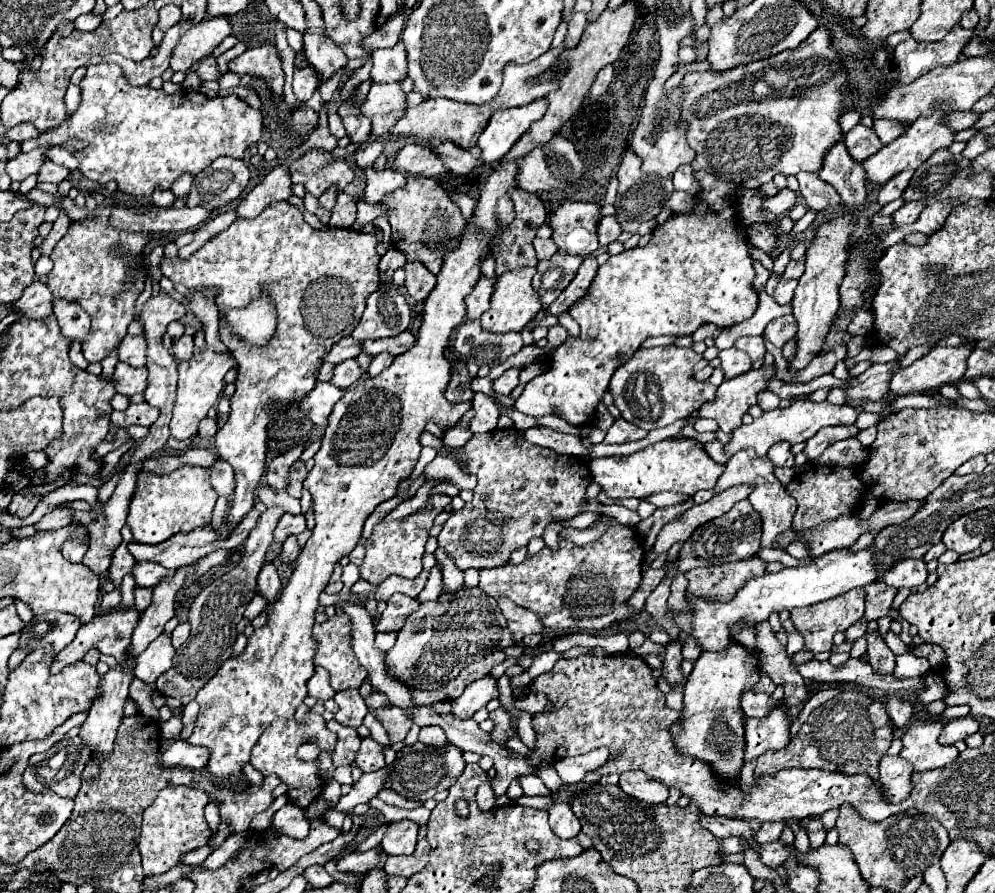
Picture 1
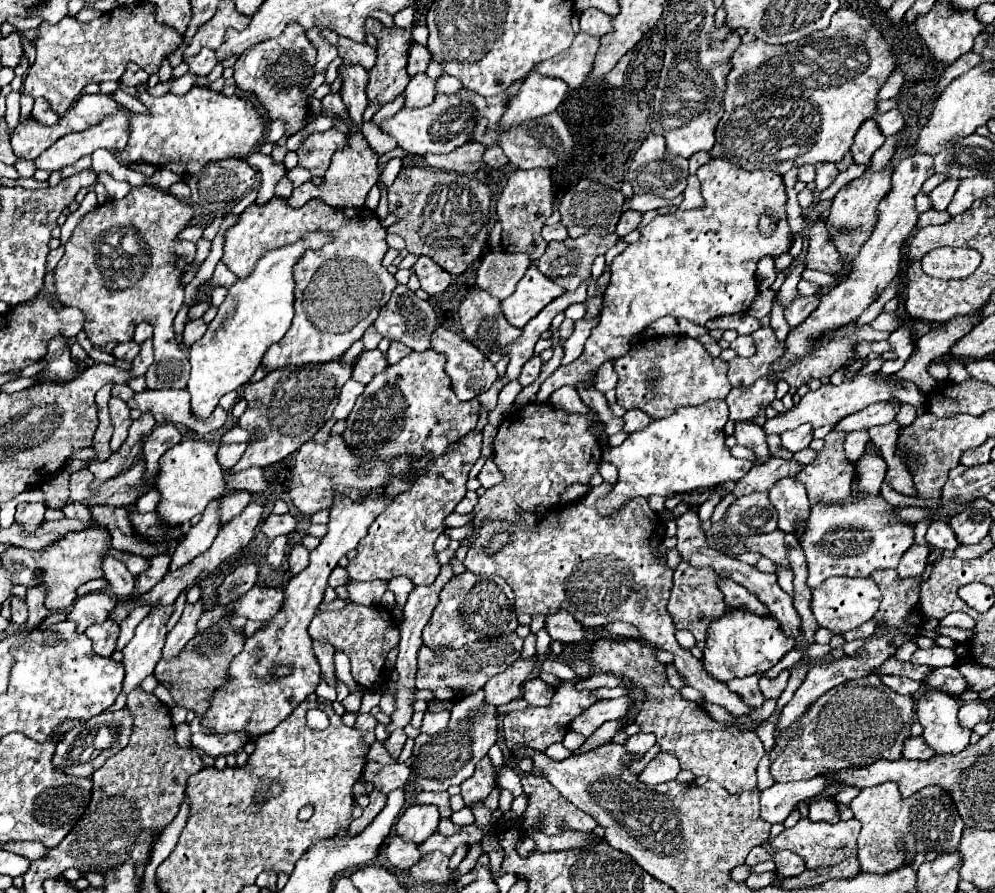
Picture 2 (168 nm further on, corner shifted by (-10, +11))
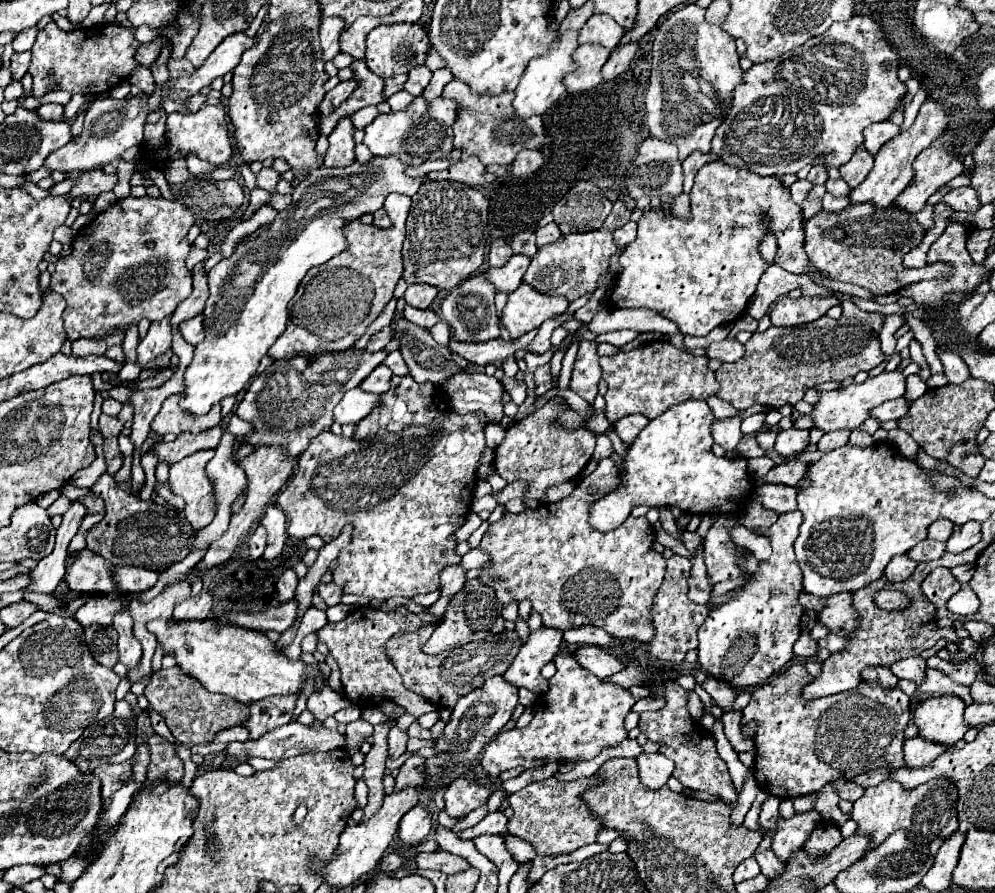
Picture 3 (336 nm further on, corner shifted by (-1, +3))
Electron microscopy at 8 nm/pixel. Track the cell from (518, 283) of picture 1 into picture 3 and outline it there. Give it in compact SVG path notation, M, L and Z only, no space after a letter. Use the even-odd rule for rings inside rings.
M523 282L515 292L509 294L501 322L513 338L519 338L529 330L539 328L539 324L553 318L555 314L563 314L567 306L569 302L565 296L541 294Z

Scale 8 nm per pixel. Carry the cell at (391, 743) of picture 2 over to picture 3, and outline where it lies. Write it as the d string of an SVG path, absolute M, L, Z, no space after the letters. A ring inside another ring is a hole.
M397 726L389 732L389 758L399 758L405 752L407 734L401 732Z

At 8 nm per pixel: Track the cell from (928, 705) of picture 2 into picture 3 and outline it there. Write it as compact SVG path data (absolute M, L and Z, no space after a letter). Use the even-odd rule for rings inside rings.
M935 696L927 698L915 704L913 708L913 724L919 728L919 736L923 740L929 740L933 744L941 744L945 748L955 746L959 740L963 740L963 734L969 730L963 722L963 708L965 702L957 696Z

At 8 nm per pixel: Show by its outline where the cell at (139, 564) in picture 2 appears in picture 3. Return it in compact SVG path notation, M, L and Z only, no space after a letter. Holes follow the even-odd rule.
M83 548L81 556L67 568L65 580L75 592L115 592L113 564L89 548Z

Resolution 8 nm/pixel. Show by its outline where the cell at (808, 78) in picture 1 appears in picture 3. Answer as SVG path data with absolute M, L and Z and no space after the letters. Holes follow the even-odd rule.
M853 15L847 21L835 22L827 32L823 32L821 36L813 36L809 38L803 46L795 48L793 52L785 52L785 56L777 58L777 60L767 60L767 62L761 62L761 64L753 64L749 70L743 72L743 84L739 84L733 92L733 104L731 104L731 110L725 118L725 122L717 128L713 140L711 140L711 152L723 160L725 164L729 166L735 166L735 168L745 168L749 172L755 172L759 176L777 176L781 178L783 174L797 174L803 166L811 164L815 158L819 156L825 156L825 166L831 168L831 166L841 166L845 164L853 152L863 146L863 128L867 128L869 124L873 122L881 122L881 120L887 120L889 114L893 112L893 108L897 106L897 102L903 98L905 94L905 84L897 78L897 68L899 68L899 60L897 60L897 54L889 48L887 40L883 38L883 32L879 28L879 24L871 19L867 15Z

